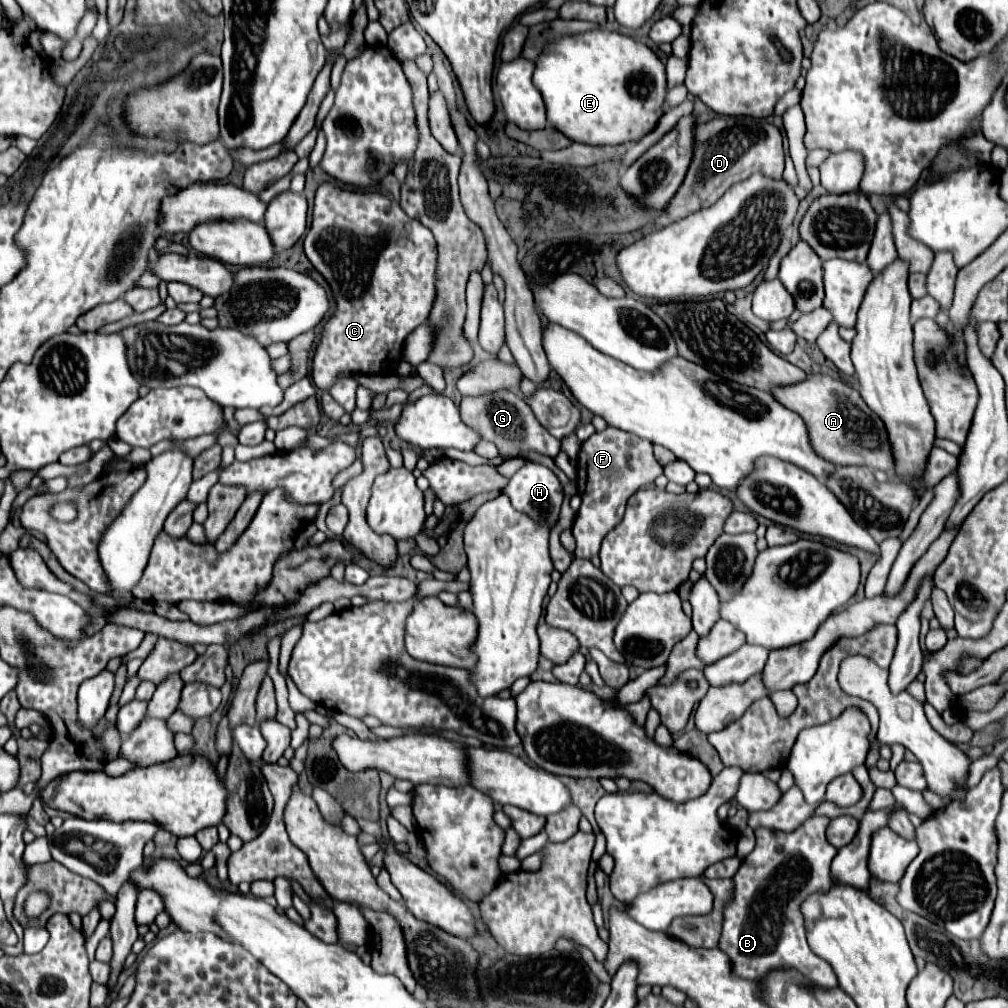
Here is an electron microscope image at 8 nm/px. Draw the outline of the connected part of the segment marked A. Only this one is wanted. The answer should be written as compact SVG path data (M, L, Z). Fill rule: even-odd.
M810 374L808 380L804 378L792 386L776 386L770 390L770 394L784 408L790 408L804 420L810 446L820 458L836 466L856 464L892 472L890 442L884 422L866 406L858 390L848 386L844 380L832 378L830 374Z

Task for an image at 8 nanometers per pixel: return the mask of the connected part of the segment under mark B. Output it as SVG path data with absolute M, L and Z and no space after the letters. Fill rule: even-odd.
M812 816L792 832L756 828L756 846L734 876L734 900L724 910L720 950L726 952L736 976L758 980L774 968L796 968L820 988L834 988L836 976L828 962L812 954L806 942L800 904L814 892L830 888L830 864L836 848L826 840L830 818Z

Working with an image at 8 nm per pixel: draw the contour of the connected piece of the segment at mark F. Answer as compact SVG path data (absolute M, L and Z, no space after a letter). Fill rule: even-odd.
M608 426L604 432L596 432L586 440L578 454L576 464L576 486L582 498L580 510L572 524L572 534L576 538L576 558L590 560L600 552L604 536L616 528L624 516L626 500L640 488L654 484L662 474L662 466L656 462L652 452L652 442L624 432L620 428Z

